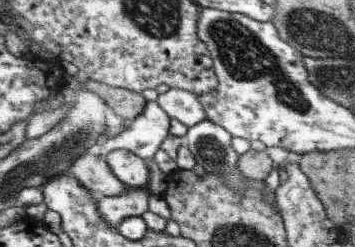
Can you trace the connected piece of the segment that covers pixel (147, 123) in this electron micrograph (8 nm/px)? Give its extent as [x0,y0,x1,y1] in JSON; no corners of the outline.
[98,102,172,159]

